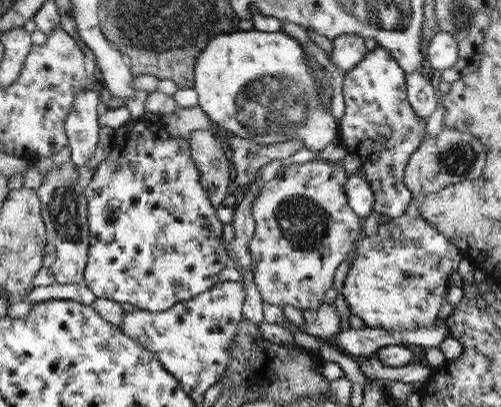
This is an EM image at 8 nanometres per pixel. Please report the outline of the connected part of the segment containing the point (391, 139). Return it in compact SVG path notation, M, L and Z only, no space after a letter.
M382 46L367 52L362 62L345 74L343 96L345 114L338 121L338 141L348 154L360 158L360 177L372 183L374 215L400 217L407 211L415 194L404 183L409 159L427 135L426 119L415 114L407 100L405 71L399 62Z

